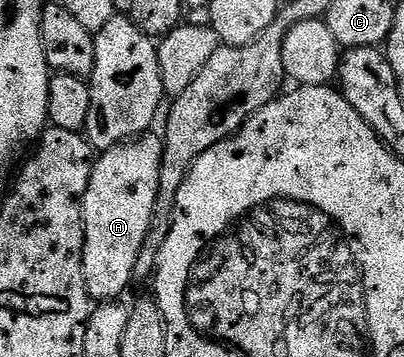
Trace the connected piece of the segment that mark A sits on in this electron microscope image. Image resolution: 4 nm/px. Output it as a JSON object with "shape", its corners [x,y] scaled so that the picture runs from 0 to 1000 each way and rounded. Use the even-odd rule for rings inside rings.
{"shape":[[[361,375],[334,392],[287,403],[238,440],[220,529],[210,538],[210,787],[223,843],[280,846],[332,793],[327,759],[344,706],[354,700],[384,597],[386,549],[394,543],[396,471],[406,448],[406,409],[396,378]]]}

